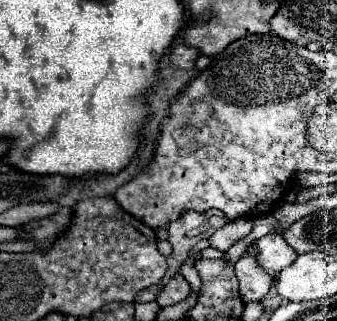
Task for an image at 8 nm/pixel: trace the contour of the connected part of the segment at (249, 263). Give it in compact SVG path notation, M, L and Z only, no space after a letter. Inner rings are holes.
M247 255L235 263L235 275L239 279L239 293L245 303L259 303L267 295L275 279L275 275L265 273L257 265L255 257L247 257Z

